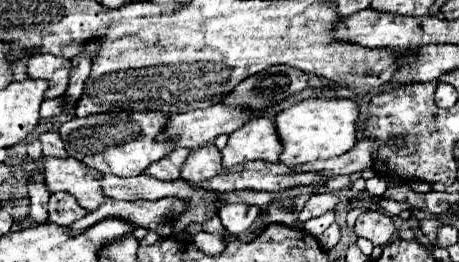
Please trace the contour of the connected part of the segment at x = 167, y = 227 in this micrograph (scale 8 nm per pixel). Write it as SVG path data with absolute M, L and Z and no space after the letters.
M162 198L156 202L148 200L134 200L134 202L124 202L124 200L106 200L102 202L94 212L88 212L82 220L76 220L74 224L68 226L72 236L82 234L90 226L106 220L106 218L120 218L126 220L134 228L146 228L154 230L160 238L166 238L172 234L172 224L168 214L184 214L186 212L186 202L178 198Z

